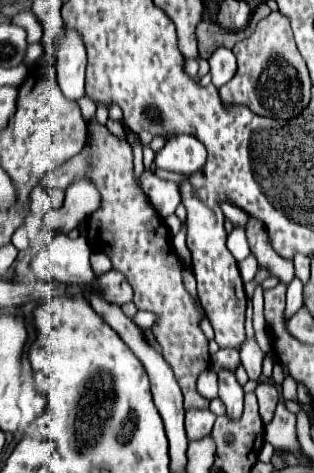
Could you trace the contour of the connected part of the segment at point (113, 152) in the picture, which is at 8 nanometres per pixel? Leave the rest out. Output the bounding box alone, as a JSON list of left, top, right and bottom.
[40,122,210,408]

